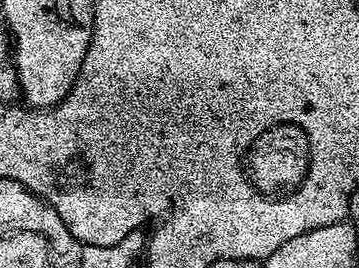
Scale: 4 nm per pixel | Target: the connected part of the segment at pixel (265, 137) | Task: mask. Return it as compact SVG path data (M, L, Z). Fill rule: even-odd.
M281 117L275 127L262 131L253 142L247 161L253 164L251 180L259 192L271 195L273 201L289 201L289 197L297 197L297 193L309 185L309 173L313 173L313 137L309 137L309 129L305 129L301 121Z

